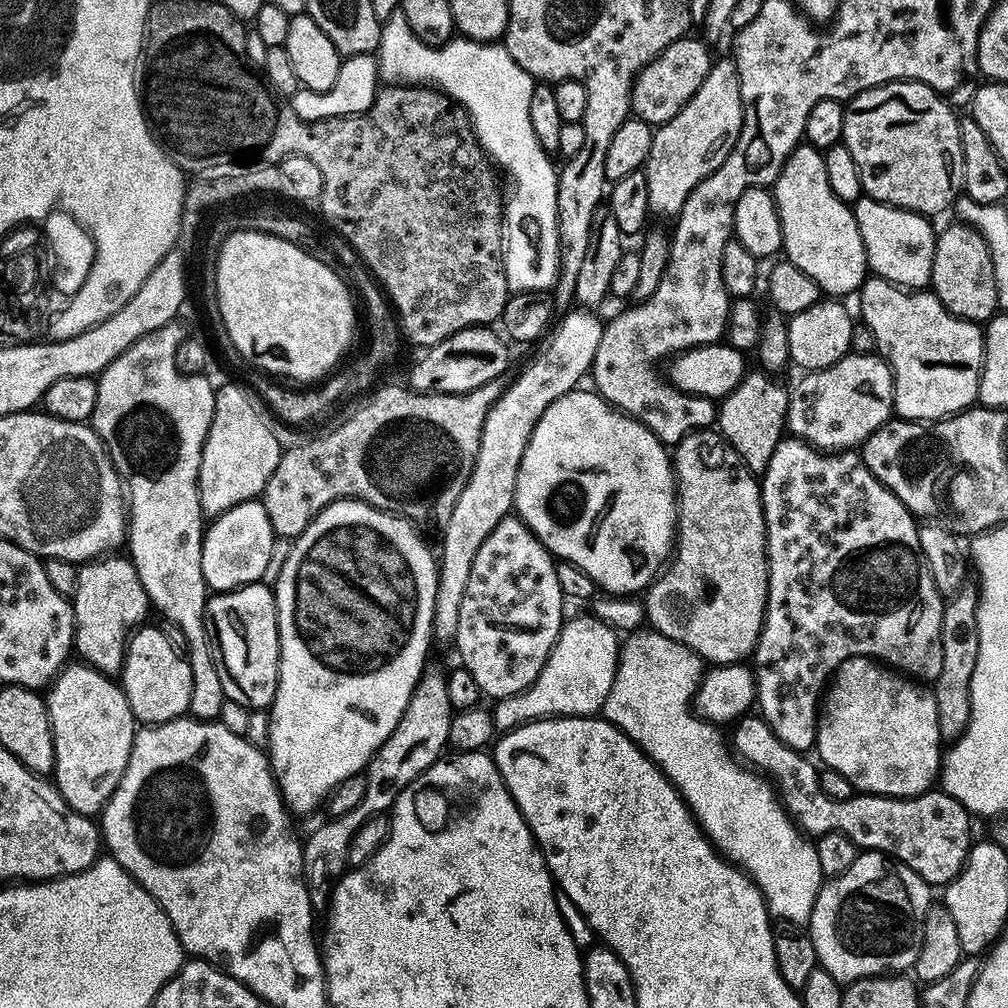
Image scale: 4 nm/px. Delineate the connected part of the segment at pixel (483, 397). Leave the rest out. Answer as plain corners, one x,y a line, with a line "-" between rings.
501,379
490,382
489,385
482,386
472,393
450,394
449,396
424,395
414,392
408,386
403,388
383,388
377,387
363,401
364,404
345,424
337,426
333,432
328,432
325,436
320,436
317,440
312,440
309,444
300,444
297,448
292,448
281,455
278,462
278,470
274,470
274,474
270,478
270,482
266,486
262,497
262,503
266,506
266,514
270,514
270,522
274,526
277,537
281,541
295,542
299,540
304,531
312,525
312,521
316,519
320,513
325,512
332,504
337,504
340,500
360,500
364,504
368,504
372,508
377,508
383,512
390,512
393,516
402,516
406,520
412,521
417,526
425,526
424,524
437,524
443,526
450,522
450,514
454,514
454,506
458,506
458,498
462,498
462,490
466,490
466,486
472,477
472,471
476,465
478,458
478,450
482,446
482,430
486,426
486,418
490,414
490,410
500,401
504,393
505,385

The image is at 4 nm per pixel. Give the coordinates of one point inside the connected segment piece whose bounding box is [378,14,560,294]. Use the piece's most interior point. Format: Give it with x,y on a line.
482,78

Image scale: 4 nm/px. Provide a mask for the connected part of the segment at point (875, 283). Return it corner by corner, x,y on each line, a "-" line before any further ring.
879,278
869,279
865,283
858,293
859,300
864,324
872,331
872,336
880,347
879,355
892,368
892,378
896,382
894,412
899,419
935,422
977,407
980,379
984,373
985,329
981,325
952,316
931,291
905,290

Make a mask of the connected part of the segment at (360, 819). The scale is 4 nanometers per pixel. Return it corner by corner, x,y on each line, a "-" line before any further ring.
425,675
420,681
420,685
416,687
415,694
412,695
410,706
406,710
406,714
402,718
402,722
398,722
398,726
394,730
394,734
390,734
390,738
380,747
376,757
370,761
366,769
366,798
362,798
362,806
358,806
358,810
350,810
350,814
345,816
337,816
329,819
329,824
324,824
309,840
303,841
304,846
304,878
308,882
308,891
312,894
312,905
315,909
325,909
332,898
332,890
335,888
340,877
349,871
348,855
352,852
352,843
356,840
356,835
371,822
375,816
391,813
395,808
398,798
406,791
410,785
418,778
422,778
422,774
426,774
426,770
430,770
433,766
440,763
445,755
444,748
449,747
448,739
450,738
450,726
452,725
452,717
454,709
450,702
450,690
448,689
448,677

